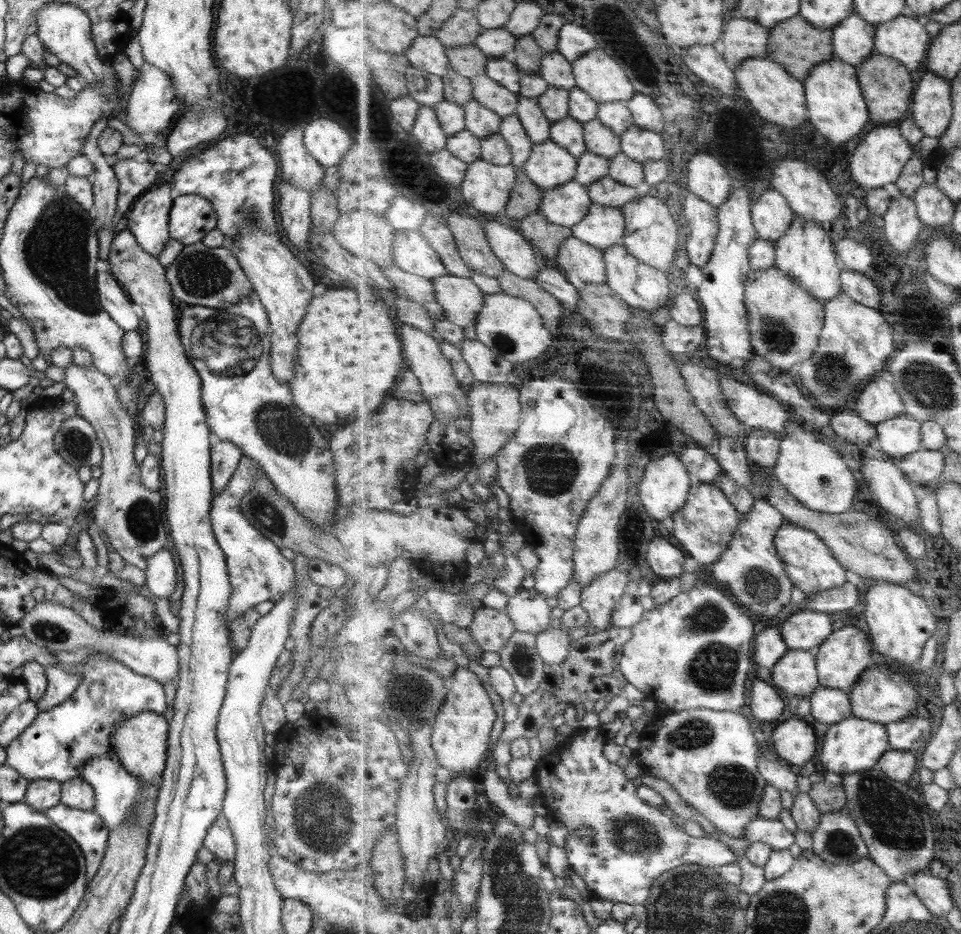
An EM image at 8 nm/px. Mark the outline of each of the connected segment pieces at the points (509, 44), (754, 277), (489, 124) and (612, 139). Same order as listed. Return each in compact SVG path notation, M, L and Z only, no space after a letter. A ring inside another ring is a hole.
M504 28L497 30L484 29L477 38L476 46L483 51L488 58L504 58L516 62L516 45L518 40Z
M777 267L752 270L746 280L748 319L755 355L766 358L781 372L793 370L809 361L820 346L826 312L824 302L813 296Z
M470 100L464 105L464 110L466 111L466 129L473 132L475 136L484 139L486 136L500 132L503 118L483 106L478 100Z
M598 118L584 124L584 139L589 151L609 160L622 151L622 138Z

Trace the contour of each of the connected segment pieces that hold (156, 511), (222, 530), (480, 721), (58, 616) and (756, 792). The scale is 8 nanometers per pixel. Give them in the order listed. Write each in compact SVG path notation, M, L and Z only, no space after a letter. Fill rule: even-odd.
M71 363L64 369L65 388L73 392L77 412L94 430L101 447L101 476L99 488L94 493L95 506L91 510L93 525L103 530L109 550L119 554L124 564L131 564L141 572L146 569L147 559L153 556L169 539L163 526L163 506L157 491L143 488L139 480L140 466L135 464L133 450L135 447L135 415L133 410L126 410L120 403L115 384L93 365L89 368Z
M241 457L225 489L211 500L209 512L211 529L224 554L229 588L231 588L227 609L229 624L235 617L240 617L244 610L254 608L260 602L279 602L295 585L292 561L285 559L279 553L277 545L261 536L261 533L249 525L239 511L239 497L251 488L257 468L259 468L257 462Z
M467 668L454 670L454 682L449 684L447 698L436 716L431 735L433 750L442 766L451 773L470 772L489 755L491 732L497 722L490 694L479 676Z
M37 599L35 606L21 618L18 627L23 631L23 636L33 644L57 652L71 652L80 648L94 648L102 650L113 660L124 664L131 672L148 676L161 684L173 680L175 688L177 674L177 655L175 647L165 640L163 632L157 633L152 639L136 638L132 634L120 635L109 628L96 629L87 624L78 614L70 608L60 604L43 603Z
M694 708L682 711L660 711L647 727L647 733L639 742L634 754L653 776L666 780L687 805L695 808L717 830L730 837L744 838L748 822L762 818L760 802L763 800L768 781L759 772L759 742L753 734L749 718L733 711L712 708Z

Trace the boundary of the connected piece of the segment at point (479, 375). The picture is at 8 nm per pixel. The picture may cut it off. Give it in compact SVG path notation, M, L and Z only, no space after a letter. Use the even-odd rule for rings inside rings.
M466 338L460 348L476 380L490 383L507 382L513 364L495 354L484 342Z

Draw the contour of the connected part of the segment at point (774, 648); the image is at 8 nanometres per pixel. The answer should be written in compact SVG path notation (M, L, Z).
M769 628L758 633L756 638L756 661L759 667L770 671L789 650L782 632Z

